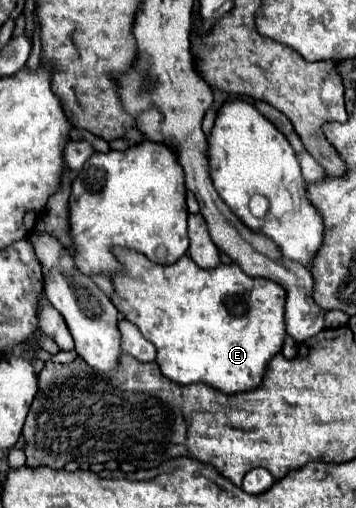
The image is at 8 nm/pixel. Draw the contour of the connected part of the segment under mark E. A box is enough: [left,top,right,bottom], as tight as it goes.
[110,248,286,394]

